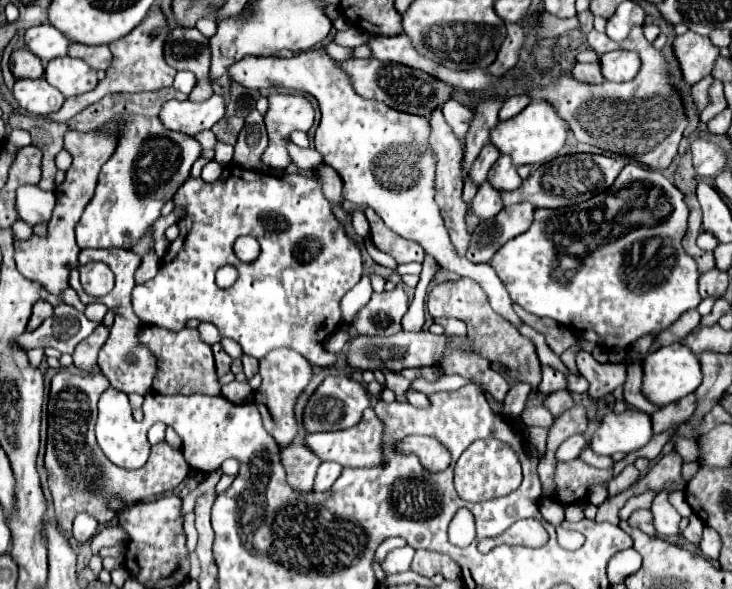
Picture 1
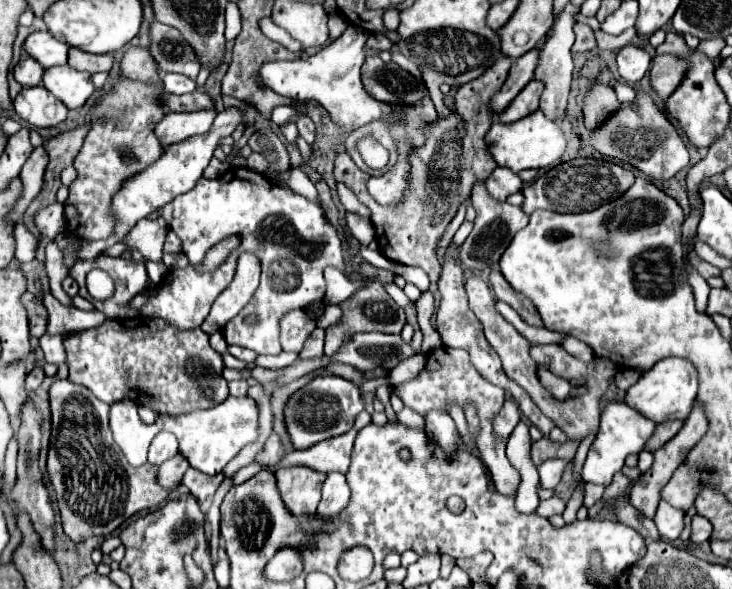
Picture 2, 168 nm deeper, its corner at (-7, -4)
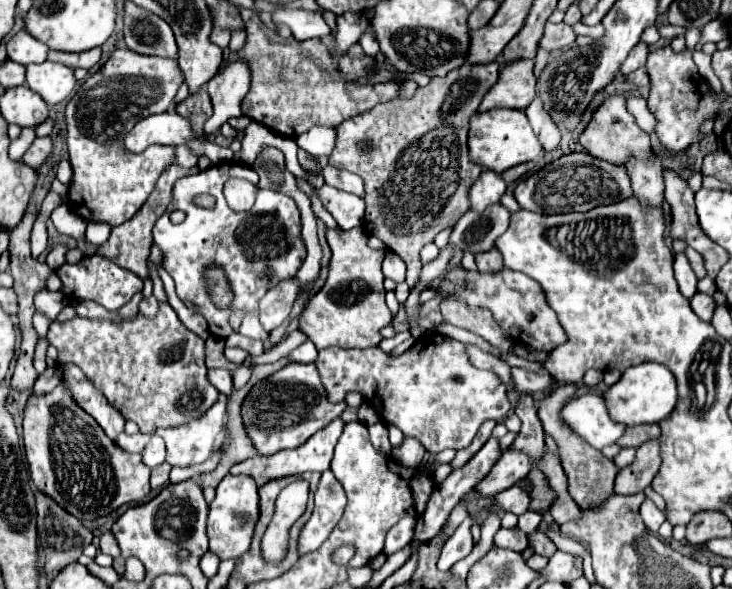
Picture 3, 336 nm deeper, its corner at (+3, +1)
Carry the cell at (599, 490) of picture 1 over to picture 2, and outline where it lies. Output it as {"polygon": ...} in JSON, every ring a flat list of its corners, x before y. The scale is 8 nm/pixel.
{"polygon":[[611,402,611,404,607,404,607,408,601,412,597,438,595,438,595,442,589,448,587,460,585,460,583,470,581,470,583,480,599,484,603,488,609,488,613,480,613,474,623,468,625,458,629,454,639,454,639,452,645,450,645,444,653,436,655,426,657,424,653,420,645,418,643,414,639,414,637,410,633,410,625,402]]}

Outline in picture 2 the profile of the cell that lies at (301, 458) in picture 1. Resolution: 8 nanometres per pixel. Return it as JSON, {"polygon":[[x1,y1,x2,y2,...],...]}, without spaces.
{"polygon":[[293,466,279,468,275,476,283,502,295,516,315,514,321,500,321,484,325,480,325,474,315,472,313,468]]}

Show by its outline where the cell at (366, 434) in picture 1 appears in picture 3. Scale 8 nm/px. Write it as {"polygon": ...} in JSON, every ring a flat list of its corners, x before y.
{"polygon":[[335,419,333,423,329,423,329,427,317,431,317,435,313,435,313,439,309,439,309,443,303,443,297,449,279,451,277,455,269,455,269,457,251,457,251,459,247,459,243,463,237,463,231,469,231,473,233,475,239,475,239,473,249,475,249,477,255,479,255,483,259,487,265,485,269,479,281,479,281,477,287,477,287,475,301,475,305,471,319,471,319,473,323,473,323,471,329,469,329,463,333,459,333,449,335,449,335,445,339,441,339,435,343,431,343,425,345,423,341,419]]}

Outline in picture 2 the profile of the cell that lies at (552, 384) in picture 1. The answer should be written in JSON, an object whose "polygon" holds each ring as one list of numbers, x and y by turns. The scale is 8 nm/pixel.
{"polygon":[[539,366,537,374,539,374,539,380,541,380,543,388,547,388,557,400,567,400,571,396,573,386,565,378,555,376,547,366]]}

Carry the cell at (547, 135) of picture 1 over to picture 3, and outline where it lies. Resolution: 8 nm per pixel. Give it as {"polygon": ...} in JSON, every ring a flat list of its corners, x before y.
{"polygon":[[493,109,487,113,473,115,467,145,469,145,469,159,473,159,473,163,479,163,483,169,491,169,499,175,509,167,527,161,537,161,543,157,543,149,529,125,525,111,513,111,513,109]]}

